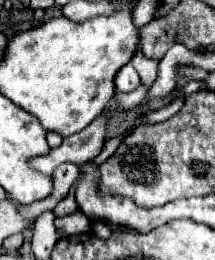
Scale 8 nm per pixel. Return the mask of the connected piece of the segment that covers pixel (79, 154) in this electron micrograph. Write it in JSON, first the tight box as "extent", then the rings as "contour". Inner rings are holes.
{"extent":[31,113,107,175],"contour":[[[101,113],[89,127],[85,127],[83,131],[63,139],[61,147],[51,149],[47,155],[43,157],[35,157],[31,161],[31,165],[35,169],[39,169],[45,175],[53,175],[53,171],[61,165],[61,163],[75,163],[75,165],[83,165],[91,159],[95,159],[105,143],[105,135],[107,135],[107,113]]]}

